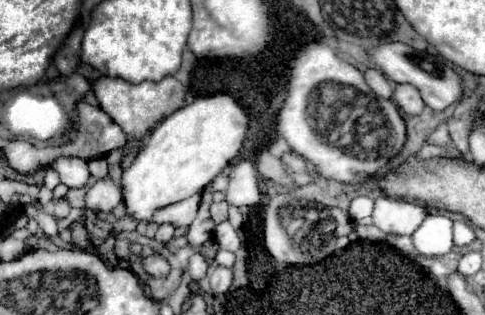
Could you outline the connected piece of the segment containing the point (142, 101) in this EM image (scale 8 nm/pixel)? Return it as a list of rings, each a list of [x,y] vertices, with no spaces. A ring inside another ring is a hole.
[[[101,77],[95,83],[95,95],[99,99],[101,109],[135,141],[143,141],[155,127],[155,123],[163,121],[167,115],[175,113],[177,109],[185,107],[185,87],[175,77],[165,77],[161,83],[149,83],[143,81],[139,85],[125,83],[123,79],[111,79]]]

